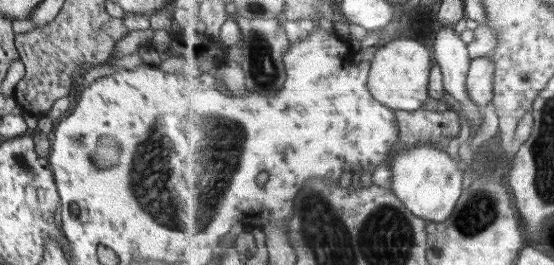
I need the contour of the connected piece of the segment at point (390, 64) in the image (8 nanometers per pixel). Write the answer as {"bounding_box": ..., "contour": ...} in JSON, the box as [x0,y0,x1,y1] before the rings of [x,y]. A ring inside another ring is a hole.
{"bounding_box":[370,39,433,111],"contour":[[[399,39],[390,41],[387,47],[381,47],[372,60],[370,78],[371,92],[379,102],[395,110],[420,111],[432,98],[430,92],[433,53],[431,49],[417,39]]]}

